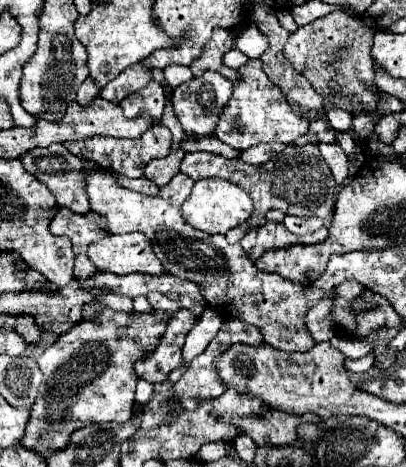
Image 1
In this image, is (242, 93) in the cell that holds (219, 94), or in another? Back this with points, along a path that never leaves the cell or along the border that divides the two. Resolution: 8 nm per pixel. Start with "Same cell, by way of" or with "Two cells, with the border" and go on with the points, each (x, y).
Two cells, with the border (214, 135), (216, 125), (219, 123), (219, 116), (223, 112), (223, 108), (227, 106), (227, 102), (231, 99), (234, 85)

